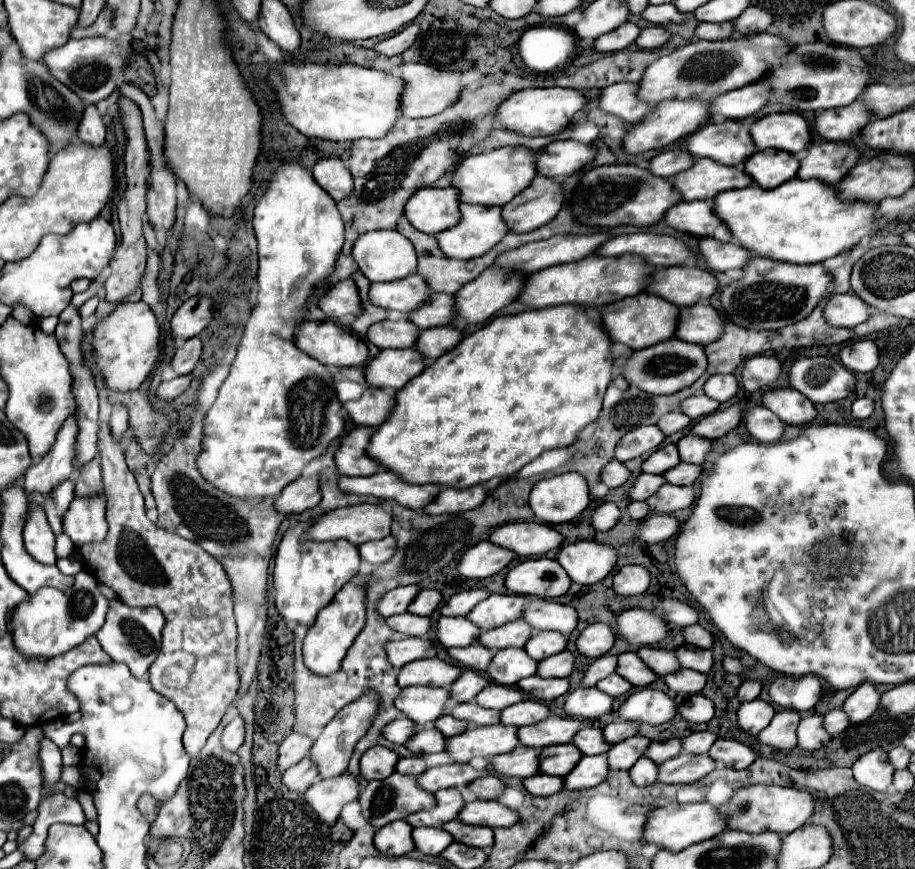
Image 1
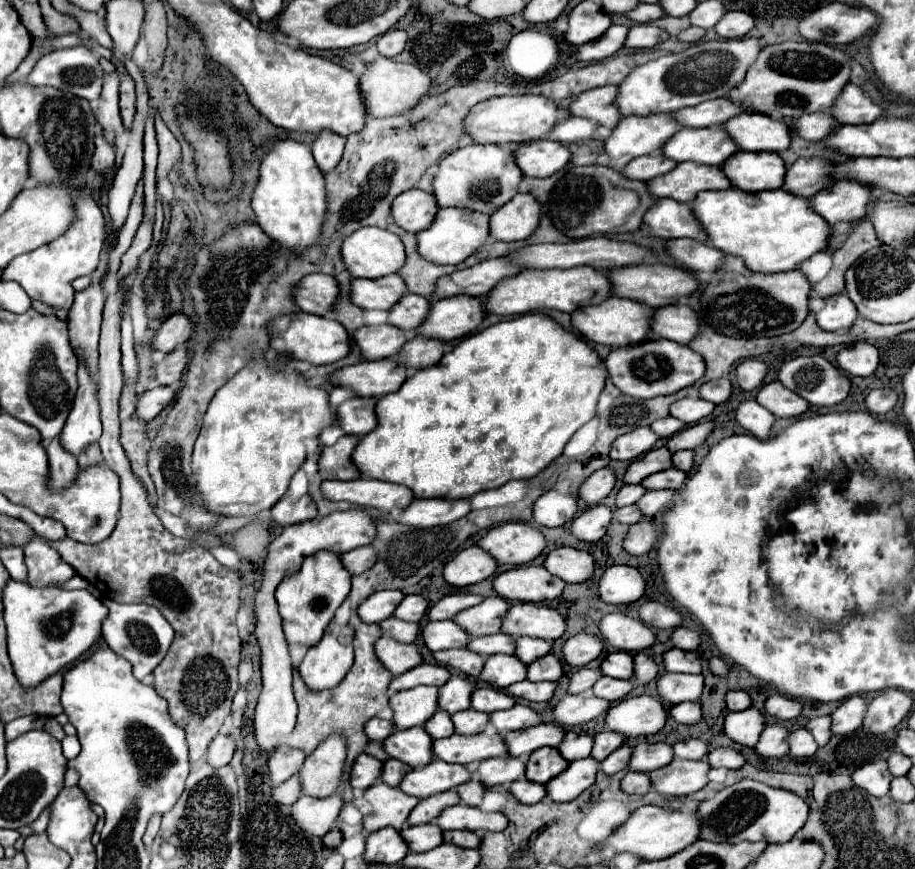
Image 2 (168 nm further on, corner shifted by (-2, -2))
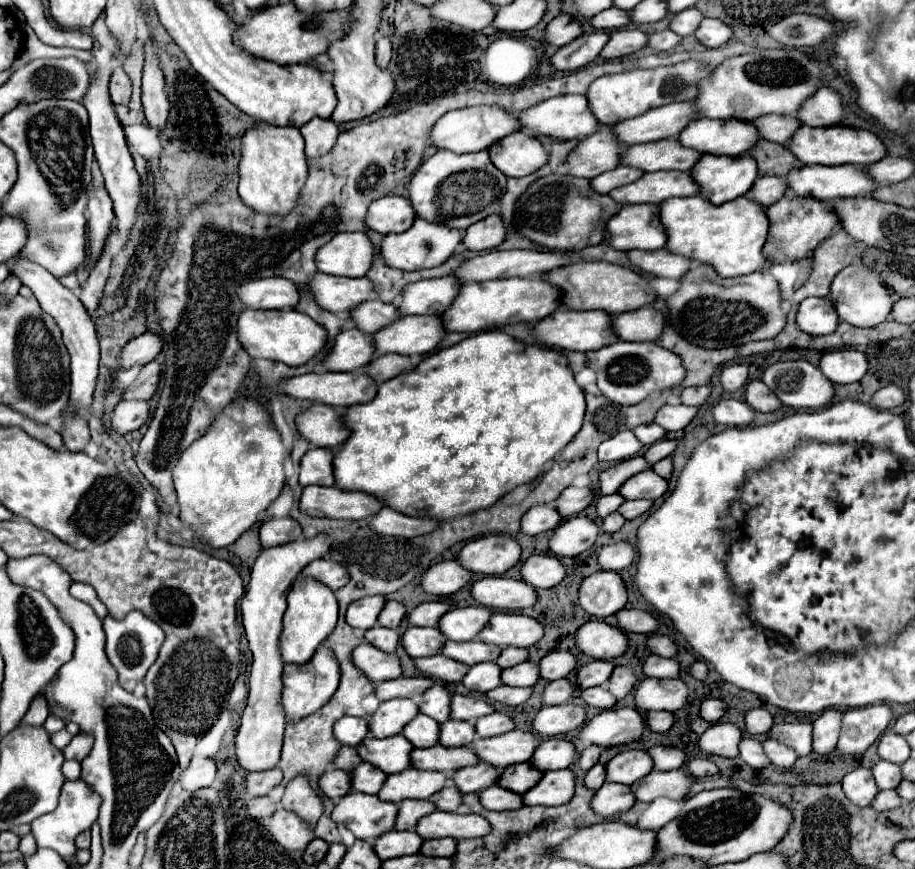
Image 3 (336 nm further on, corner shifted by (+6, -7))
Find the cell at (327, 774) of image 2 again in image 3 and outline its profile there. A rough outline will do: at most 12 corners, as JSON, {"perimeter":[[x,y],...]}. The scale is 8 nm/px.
{"perimeter":[[305,776],[285,786],[283,808],[317,824],[323,814],[319,794]]}

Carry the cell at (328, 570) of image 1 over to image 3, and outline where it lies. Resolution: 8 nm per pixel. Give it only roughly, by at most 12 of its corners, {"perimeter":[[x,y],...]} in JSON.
{"perimeter":[[299,576],[283,616],[281,656],[305,664],[337,624],[331,588]]}

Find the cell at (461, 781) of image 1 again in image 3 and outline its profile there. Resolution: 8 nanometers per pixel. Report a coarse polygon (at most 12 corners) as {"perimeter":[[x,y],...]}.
{"perimeter":[[407,768],[389,774],[385,802],[431,798],[445,788],[437,770]]}

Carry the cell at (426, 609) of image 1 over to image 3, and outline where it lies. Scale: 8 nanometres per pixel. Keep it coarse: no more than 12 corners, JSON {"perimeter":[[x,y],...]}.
{"perimeter":[[387,602],[379,624],[397,628],[407,610],[401,602]]}

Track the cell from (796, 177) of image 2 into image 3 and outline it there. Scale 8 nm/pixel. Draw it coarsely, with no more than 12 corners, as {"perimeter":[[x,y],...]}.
{"perimeter":[[779,176],[757,178],[747,192],[769,208],[789,186]]}

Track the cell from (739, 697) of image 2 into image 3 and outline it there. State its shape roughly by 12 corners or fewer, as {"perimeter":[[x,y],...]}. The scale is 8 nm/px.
{"perimeter":[[709,698],[701,704],[701,718],[719,722],[727,712],[725,700]]}

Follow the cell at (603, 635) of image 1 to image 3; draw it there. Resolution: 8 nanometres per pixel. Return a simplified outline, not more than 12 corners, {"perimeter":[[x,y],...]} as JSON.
{"perimeter":[[565,650],[549,652],[539,662],[541,678],[565,678],[577,656]]}

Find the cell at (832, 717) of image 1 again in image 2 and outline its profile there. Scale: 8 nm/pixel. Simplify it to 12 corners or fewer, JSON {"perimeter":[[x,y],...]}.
{"perimeter":[[815,717],[805,723],[817,745],[831,739],[831,717]]}

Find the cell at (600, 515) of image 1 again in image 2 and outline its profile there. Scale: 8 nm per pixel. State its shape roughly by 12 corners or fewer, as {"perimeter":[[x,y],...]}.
{"perimeter":[[591,507],[573,519],[571,533],[579,541],[597,543],[613,513]]}

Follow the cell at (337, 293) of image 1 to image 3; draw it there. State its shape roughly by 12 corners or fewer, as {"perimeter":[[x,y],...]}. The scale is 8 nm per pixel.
{"perimeter":[[249,280],[237,288],[247,308],[287,310],[301,290],[291,280]]}

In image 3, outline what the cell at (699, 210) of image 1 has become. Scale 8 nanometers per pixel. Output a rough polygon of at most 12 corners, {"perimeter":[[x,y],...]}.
{"perimeter":[[623,206],[607,222],[615,250],[657,250],[667,242],[659,206]]}

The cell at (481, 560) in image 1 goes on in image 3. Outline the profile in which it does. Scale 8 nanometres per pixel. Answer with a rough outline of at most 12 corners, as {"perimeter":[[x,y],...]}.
{"perimeter":[[457,560],[431,566],[423,590],[449,596],[461,590],[471,572]]}

